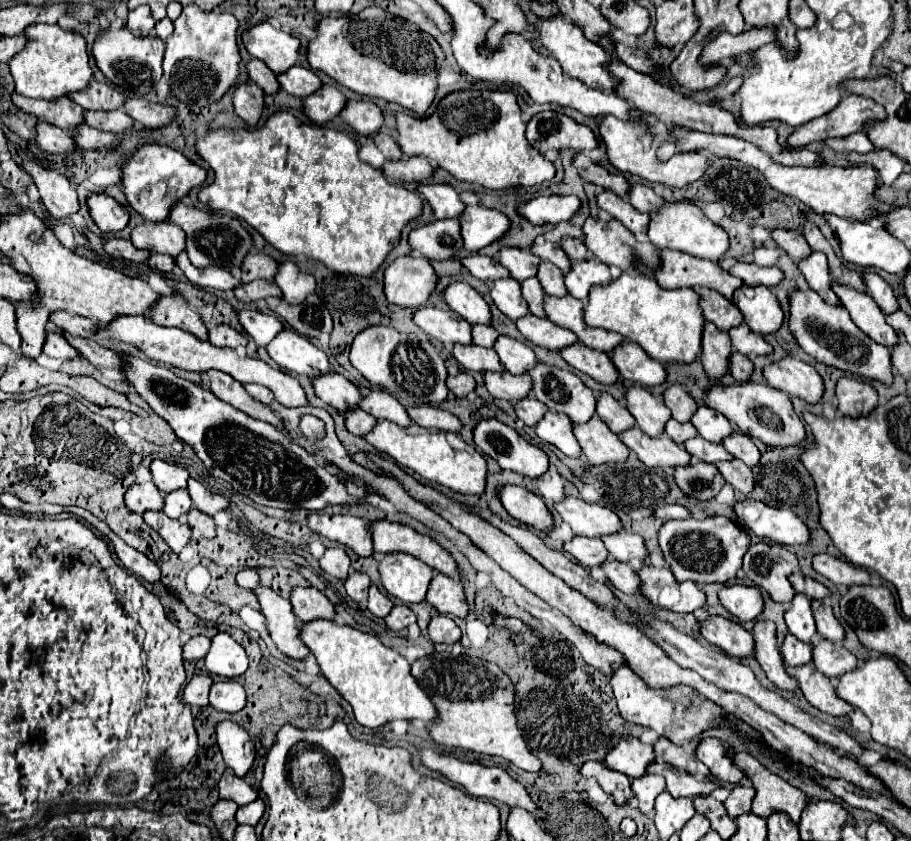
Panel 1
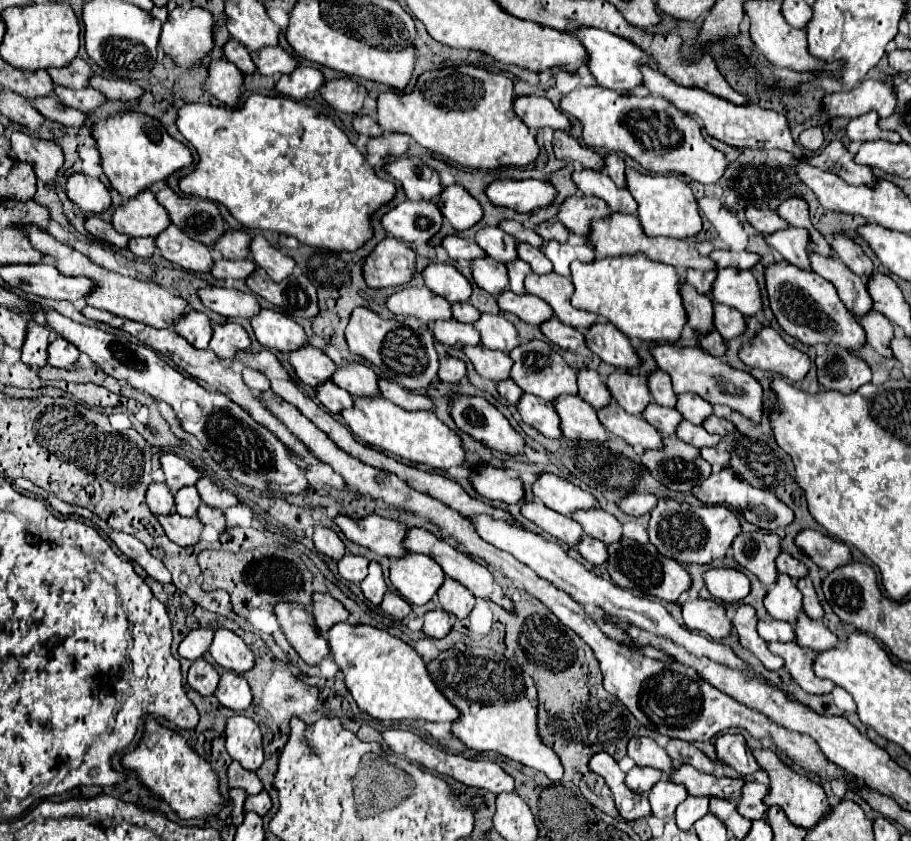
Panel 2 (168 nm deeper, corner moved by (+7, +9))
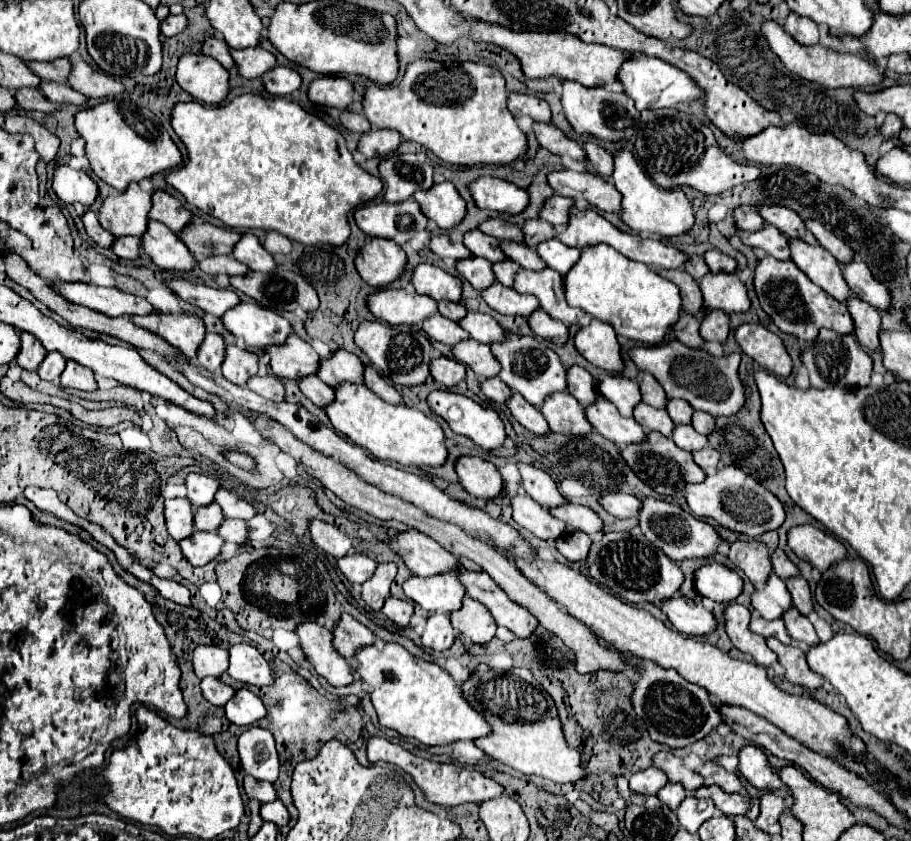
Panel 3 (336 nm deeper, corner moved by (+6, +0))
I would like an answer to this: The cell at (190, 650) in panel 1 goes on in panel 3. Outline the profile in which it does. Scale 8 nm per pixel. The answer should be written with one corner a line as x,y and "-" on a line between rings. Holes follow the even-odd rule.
201,646
193,650
193,670
199,678
215,676
219,678
227,670
227,650
217,646

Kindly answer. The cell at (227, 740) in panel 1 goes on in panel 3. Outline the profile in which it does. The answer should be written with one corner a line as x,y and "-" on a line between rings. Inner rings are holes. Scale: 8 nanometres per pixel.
259,726
247,728
237,742
239,760
247,774
257,780
275,782
279,774
279,758
275,750
275,740
269,730

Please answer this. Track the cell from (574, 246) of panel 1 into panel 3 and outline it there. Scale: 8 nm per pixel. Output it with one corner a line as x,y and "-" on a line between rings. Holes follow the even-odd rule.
537,218
537,220
527,220
525,222
525,244
529,246
529,248
537,248
537,244
541,244
541,242
545,242
545,240
551,240
551,238
555,238
557,236
557,232
555,232
555,228
549,224
549,222
545,222
545,220
541,220
541,218

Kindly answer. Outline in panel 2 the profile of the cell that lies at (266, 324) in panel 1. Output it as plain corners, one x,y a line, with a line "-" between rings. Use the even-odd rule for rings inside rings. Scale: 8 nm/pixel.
202,287
198,289
198,297
204,303
204,307
212,309
214,313
222,317
244,317
250,319
258,309
258,301
254,295
238,291
238,289
228,289
228,287

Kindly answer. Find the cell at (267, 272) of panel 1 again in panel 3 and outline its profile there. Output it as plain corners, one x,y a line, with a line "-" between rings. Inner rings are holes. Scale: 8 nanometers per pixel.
201,222
189,224
181,232
181,240
197,260
203,260
209,256
229,256
233,252
233,244
241,240
241,234
217,228
209,222

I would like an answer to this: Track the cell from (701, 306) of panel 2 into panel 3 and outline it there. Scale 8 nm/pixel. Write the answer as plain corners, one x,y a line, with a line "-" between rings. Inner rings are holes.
659,270
659,274
677,284
683,298
683,312
689,312
691,316
699,316
705,312
701,288
685,270

